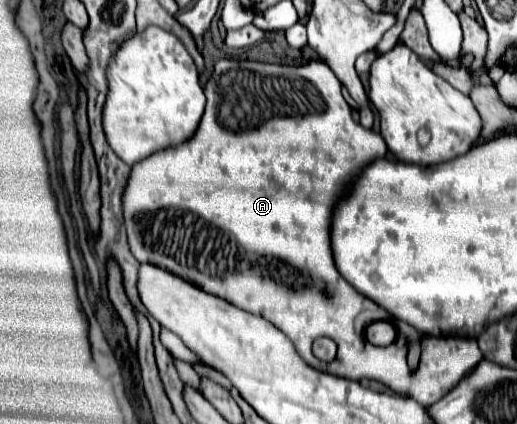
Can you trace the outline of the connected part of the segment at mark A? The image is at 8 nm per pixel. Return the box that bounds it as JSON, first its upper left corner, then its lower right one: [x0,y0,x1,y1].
[123,58,483,408]

